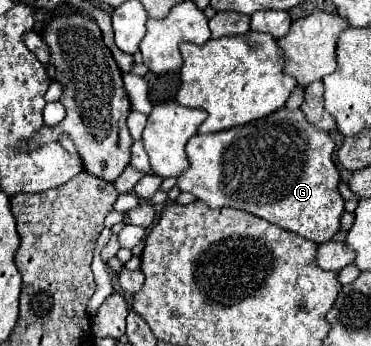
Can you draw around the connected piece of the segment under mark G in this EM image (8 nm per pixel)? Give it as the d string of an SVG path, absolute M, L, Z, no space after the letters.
M278 110L274 114L270 114L268 118L260 118L256 122L250 122L246 126L236 126L236 128L230 128L230 130L222 130L222 132L216 132L216 134L196 134L194 138L188 140L186 144L186 156L188 156L188 170L184 170L176 180L178 180L178 188L180 192L188 192L192 194L194 198L206 202L210 208L222 208L222 206L234 206L234 208L240 208L240 210L248 210L284 230L290 230L290 232L296 232L298 236L304 236L306 240L312 240L316 244L324 244L328 240L332 240L332 236L338 232L338 226L340 226L340 214L344 212L344 200L340 198L340 192L336 190L338 188L338 170L336 170L336 164L332 160L332 152L334 152L334 140L328 132L320 132L318 128L314 128L302 110Z

